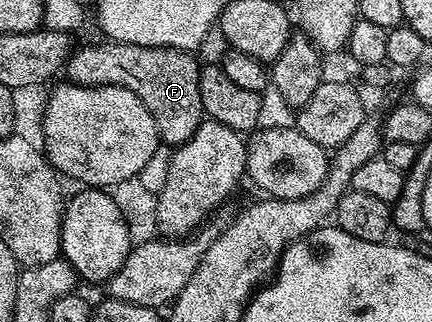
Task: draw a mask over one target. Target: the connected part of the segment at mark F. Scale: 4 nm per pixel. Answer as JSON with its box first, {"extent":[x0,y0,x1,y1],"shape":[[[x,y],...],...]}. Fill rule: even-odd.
{"extent":[63,42,205,146],"shape":[[[101,42],[105,44],[85,44],[76,49],[69,57],[68,64],[63,72],[72,83],[82,84],[84,88],[101,88],[104,84],[114,84],[120,88],[131,90],[151,110],[151,118],[155,118],[155,126],[159,126],[159,134],[166,145],[176,146],[187,142],[191,134],[201,125],[205,116],[203,102],[199,98],[199,74],[201,68],[197,64],[197,56],[188,52],[181,52],[177,48],[144,48],[134,44],[115,44],[112,42]]]}

